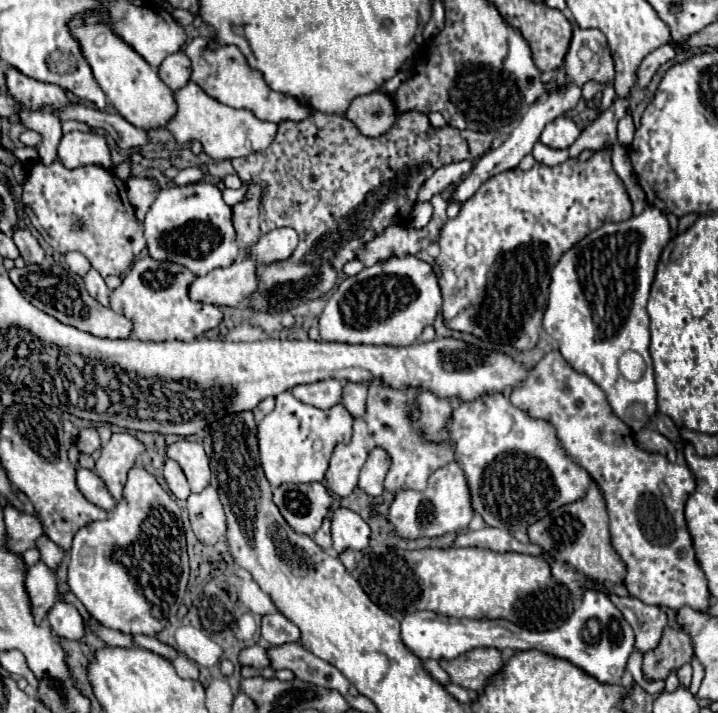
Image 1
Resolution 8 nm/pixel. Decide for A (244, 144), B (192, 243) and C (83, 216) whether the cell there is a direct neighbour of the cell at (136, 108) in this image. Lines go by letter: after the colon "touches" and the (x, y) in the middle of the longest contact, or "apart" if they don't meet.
A: touches (176, 109)
B: apart
C: apart

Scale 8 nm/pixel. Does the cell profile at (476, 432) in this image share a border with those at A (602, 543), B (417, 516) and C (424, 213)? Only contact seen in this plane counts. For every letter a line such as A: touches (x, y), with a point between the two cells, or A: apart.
A: touches (559, 507)
B: touches (467, 485)
C: apart

